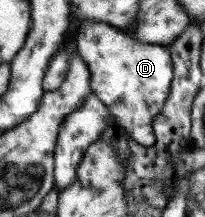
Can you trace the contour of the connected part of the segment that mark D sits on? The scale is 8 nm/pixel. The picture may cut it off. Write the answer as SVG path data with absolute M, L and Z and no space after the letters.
M78 21L75 38L73 40L77 55L83 60L90 73L91 92L97 100L107 109L118 128L124 130L127 137L135 143L149 147L154 142L151 122L157 113L161 112L163 102L169 94L171 83L172 63L166 46L143 43L127 36L123 30L107 25L101 21Z

